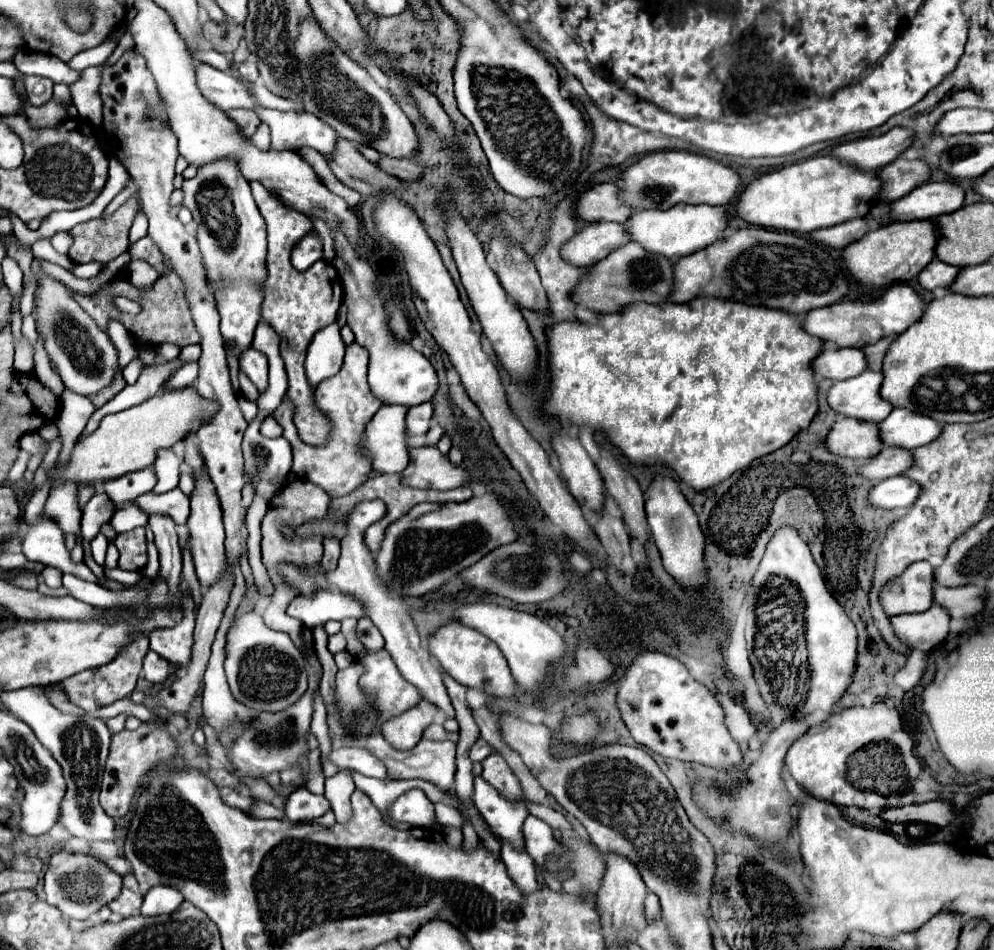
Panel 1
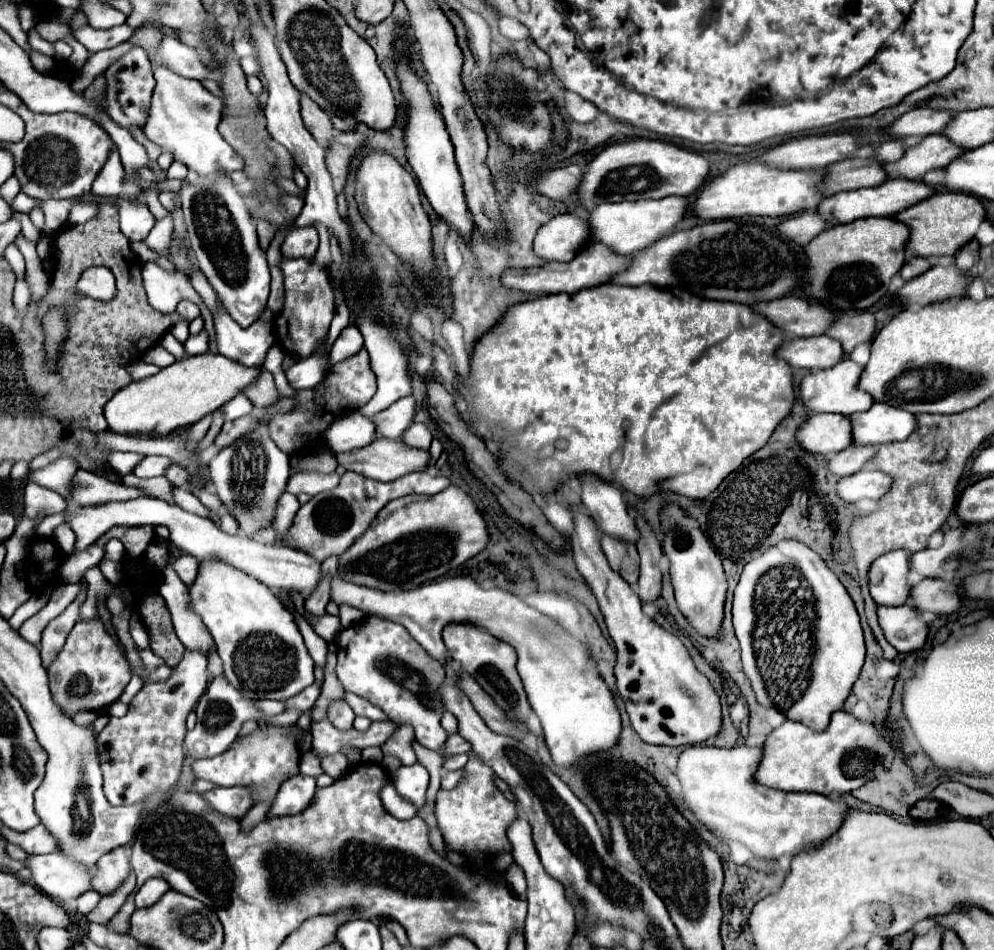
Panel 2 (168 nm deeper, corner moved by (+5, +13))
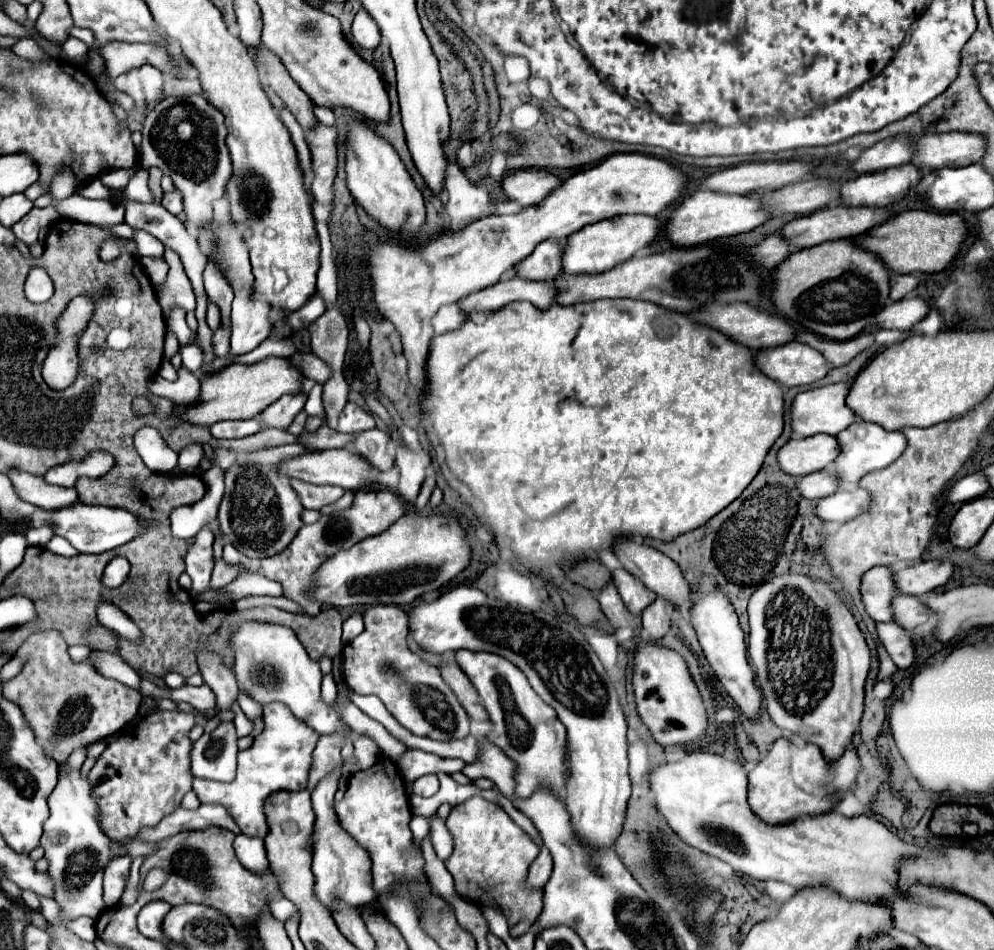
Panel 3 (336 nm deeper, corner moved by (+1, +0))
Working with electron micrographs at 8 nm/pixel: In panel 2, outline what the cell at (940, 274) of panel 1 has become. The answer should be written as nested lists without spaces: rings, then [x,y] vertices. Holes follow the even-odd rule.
[[[909,256],[907,262],[903,264],[903,268],[899,270],[899,276],[907,282],[907,280],[923,274],[927,268],[931,268],[929,260],[923,260],[923,258],[919,258],[919,256]]]

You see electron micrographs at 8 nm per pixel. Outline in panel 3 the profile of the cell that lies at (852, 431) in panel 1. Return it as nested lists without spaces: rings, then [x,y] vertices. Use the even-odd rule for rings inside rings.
[[[831,435],[791,439],[777,453],[779,465],[789,475],[809,475],[825,469],[839,455],[839,441]]]

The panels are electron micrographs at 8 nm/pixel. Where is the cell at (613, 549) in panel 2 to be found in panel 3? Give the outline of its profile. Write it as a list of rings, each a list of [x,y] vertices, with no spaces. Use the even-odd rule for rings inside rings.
[[[625,569],[613,571],[613,583],[631,613],[641,613],[643,607],[655,599],[653,591],[647,591],[647,587],[643,587],[643,583],[639,583],[639,579],[635,579],[635,575]]]

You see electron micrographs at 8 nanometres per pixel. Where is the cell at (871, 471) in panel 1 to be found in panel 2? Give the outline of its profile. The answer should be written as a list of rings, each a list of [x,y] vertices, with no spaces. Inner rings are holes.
[[[849,446],[837,454],[827,456],[827,470],[837,476],[851,476],[871,460],[873,452],[875,448],[871,446]]]

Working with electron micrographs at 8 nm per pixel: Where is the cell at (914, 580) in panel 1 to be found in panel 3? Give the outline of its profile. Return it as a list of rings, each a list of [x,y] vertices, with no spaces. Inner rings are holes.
[[[873,567],[863,575],[861,595],[867,613],[875,621],[893,621],[891,619],[891,599],[895,597],[895,581],[891,567]]]

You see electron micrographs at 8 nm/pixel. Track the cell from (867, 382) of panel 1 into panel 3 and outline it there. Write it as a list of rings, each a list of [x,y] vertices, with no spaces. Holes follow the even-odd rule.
[[[835,383],[835,385],[825,385],[817,389],[803,391],[795,397],[793,407],[791,407],[791,427],[793,427],[793,437],[809,437],[815,433],[827,433],[827,435],[837,435],[839,431],[847,429],[851,423],[857,421],[857,415],[847,407],[845,399],[849,393],[847,383]]]

